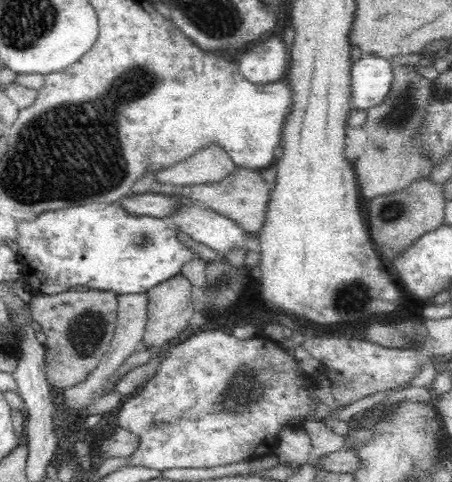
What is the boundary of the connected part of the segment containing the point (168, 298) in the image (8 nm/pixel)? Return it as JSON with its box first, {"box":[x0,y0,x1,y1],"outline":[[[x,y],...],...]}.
{"box":[140,274,194,349],"outline":[[[181,274],[170,278],[169,281],[160,282],[154,289],[147,293],[148,315],[143,340],[140,342],[142,349],[160,349],[166,343],[186,332],[189,322],[194,317],[194,306],[191,302],[192,284]]]}

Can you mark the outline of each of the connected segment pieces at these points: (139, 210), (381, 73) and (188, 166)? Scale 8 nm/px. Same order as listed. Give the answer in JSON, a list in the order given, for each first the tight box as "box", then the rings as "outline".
[{"box":[117,193,188,218],"outline":[[[154,193],[136,194],[120,198],[117,204],[122,205],[126,211],[135,215],[150,215],[154,218],[165,218],[173,208],[188,199],[182,197],[159,195]]]},{"box":[351,51,393,110],"outline":[[[362,51],[360,60],[351,68],[351,106],[366,110],[382,104],[393,78],[390,60],[373,51]]]},{"box":[158,144,234,186],"outline":[[[215,144],[198,150],[190,158],[160,170],[158,179],[164,183],[178,183],[190,186],[192,183],[219,182],[234,167],[225,150]]]}]

